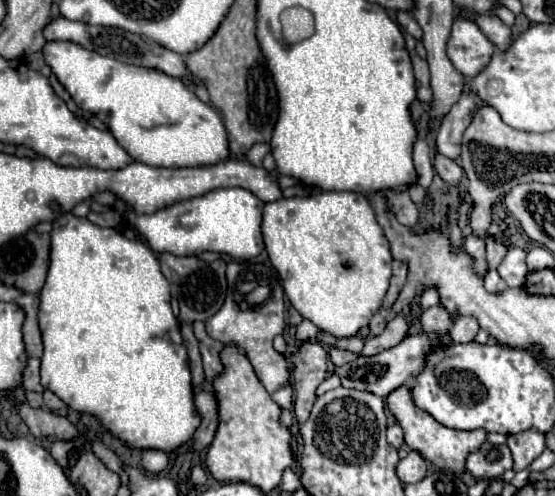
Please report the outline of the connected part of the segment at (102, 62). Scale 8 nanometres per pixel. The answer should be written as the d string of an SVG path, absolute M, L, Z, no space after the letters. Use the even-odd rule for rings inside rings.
M47 41L43 57L73 101L97 115L135 161L155 167L199 167L229 157L221 117L179 79L121 63L71 41Z

